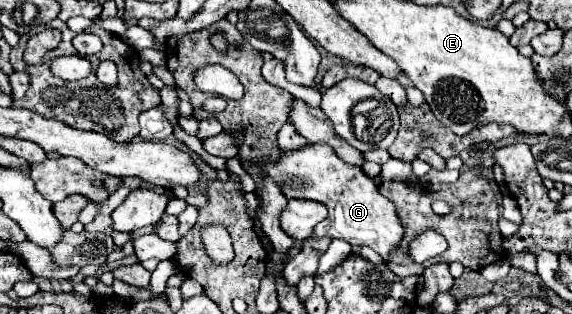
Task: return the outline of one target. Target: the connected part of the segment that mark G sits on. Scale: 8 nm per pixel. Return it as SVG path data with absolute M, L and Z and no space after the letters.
M307 145L307 149L283 153L279 163L269 163L265 169L267 173L275 175L275 181L283 181L283 193L289 199L315 199L327 205L329 217L313 229L311 239L339 237L351 245L369 245L385 261L397 253L405 237L405 225L401 223L395 205L379 193L377 183L367 177L361 167L345 163L327 145Z

